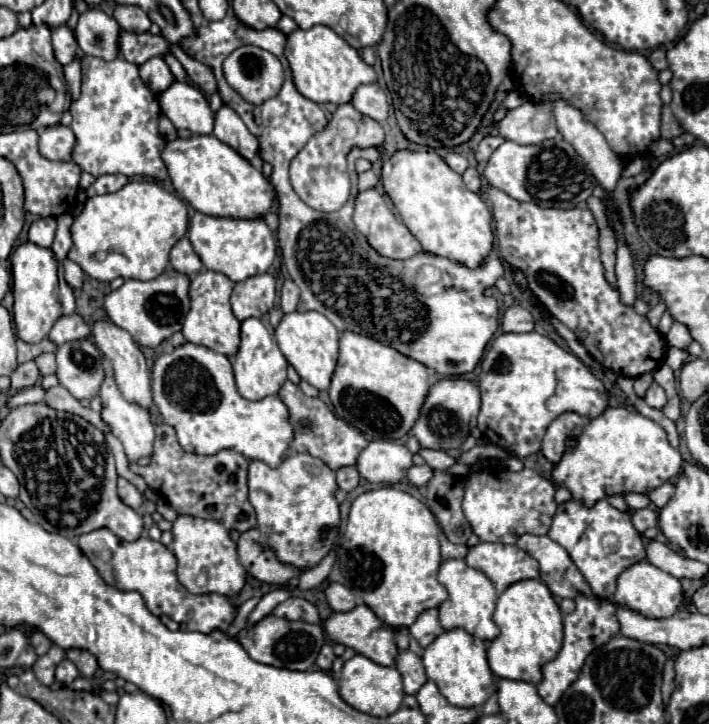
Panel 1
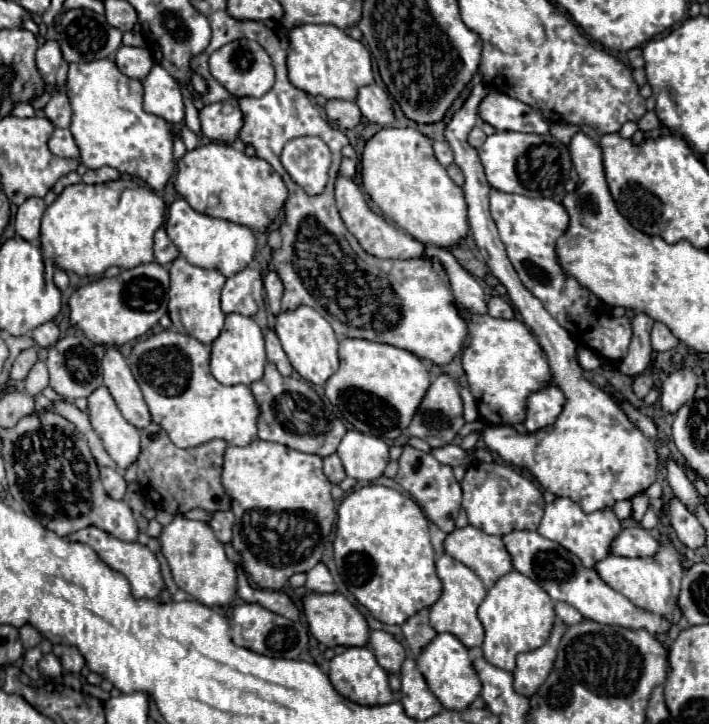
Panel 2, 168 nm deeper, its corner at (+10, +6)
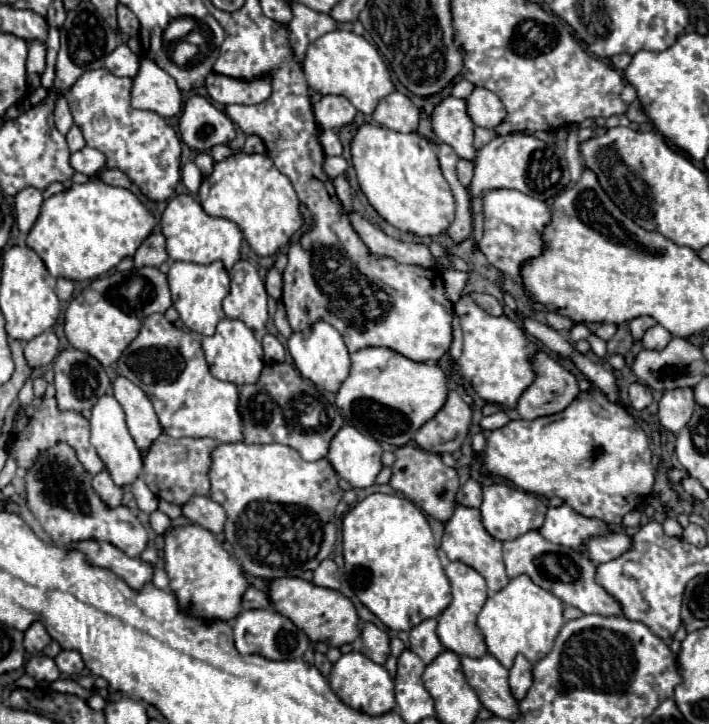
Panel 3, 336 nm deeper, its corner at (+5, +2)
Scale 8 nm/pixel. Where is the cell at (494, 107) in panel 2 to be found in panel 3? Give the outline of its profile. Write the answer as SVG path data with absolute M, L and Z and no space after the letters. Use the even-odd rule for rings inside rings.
M475 87L465 101L467 101L467 113L469 113L471 121L479 127L493 129L507 115L499 97L495 93L491 93L489 89Z

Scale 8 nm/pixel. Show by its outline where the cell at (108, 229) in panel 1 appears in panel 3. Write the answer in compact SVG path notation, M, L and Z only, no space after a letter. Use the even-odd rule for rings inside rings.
M87 181L45 199L41 215L31 227L25 243L37 251L51 275L87 281L105 275L111 267L119 265L123 257L133 257L141 241L151 235L153 227L155 217L135 193L101 181Z

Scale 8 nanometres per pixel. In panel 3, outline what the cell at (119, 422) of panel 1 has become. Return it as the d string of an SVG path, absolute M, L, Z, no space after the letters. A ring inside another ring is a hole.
M103 395L99 397L99 401L93 407L93 415L91 415L91 443L95 445L99 457L105 463L105 469L111 473L111 479L119 485L119 487L127 487L131 485L143 467L143 455L137 449L133 437L129 435L127 423L125 423L125 413L121 409L121 405L115 401L113 395Z

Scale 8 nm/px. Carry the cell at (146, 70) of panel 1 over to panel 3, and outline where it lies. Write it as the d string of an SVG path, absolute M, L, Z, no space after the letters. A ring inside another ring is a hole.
M121 43L115 51L107 55L105 67L117 77L133 77L139 69L139 55L133 53L125 43Z

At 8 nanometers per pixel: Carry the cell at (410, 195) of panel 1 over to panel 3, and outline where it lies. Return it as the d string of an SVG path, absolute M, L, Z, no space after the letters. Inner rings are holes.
M363 123L353 135L351 159L361 191L385 221L419 237L437 237L447 231L455 217L455 199L439 169L435 143L417 133L395 133Z

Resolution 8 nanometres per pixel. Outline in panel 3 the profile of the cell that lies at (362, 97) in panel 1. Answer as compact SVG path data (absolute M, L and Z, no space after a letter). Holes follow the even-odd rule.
M395 91L379 101L373 119L391 131L413 133L419 125L419 109L411 103L409 97Z

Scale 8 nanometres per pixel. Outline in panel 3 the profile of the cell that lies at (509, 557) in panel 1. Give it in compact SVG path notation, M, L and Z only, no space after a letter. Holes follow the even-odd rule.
M455 505L453 515L445 523L445 533L441 539L441 549L445 551L449 561L461 561L469 567L473 567L477 573L481 573L487 581L489 591L497 593L509 583L509 577L505 573L503 565L503 555L501 555L501 541L491 537L481 523L481 513L475 507L465 507L465 505Z

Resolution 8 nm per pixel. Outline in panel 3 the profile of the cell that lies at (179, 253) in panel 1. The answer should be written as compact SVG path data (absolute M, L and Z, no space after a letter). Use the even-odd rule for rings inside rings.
M151 233L133 255L135 267L147 267L147 265L159 267L165 261L167 261L165 237L161 233Z

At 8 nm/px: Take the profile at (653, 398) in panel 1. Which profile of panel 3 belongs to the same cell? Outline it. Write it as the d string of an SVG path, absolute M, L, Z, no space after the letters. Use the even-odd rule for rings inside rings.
M631 383L629 385L629 403L635 411L643 411L645 407L649 407L653 401L651 397L651 389L647 389L647 385L643 383Z

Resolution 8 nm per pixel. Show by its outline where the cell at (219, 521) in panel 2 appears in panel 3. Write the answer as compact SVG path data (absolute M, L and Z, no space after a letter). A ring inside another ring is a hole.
M191 497L191 501L187 501L187 505L181 507L181 513L193 521L197 521L201 527L209 529L211 533L221 533L227 513L225 509L211 501L209 497Z

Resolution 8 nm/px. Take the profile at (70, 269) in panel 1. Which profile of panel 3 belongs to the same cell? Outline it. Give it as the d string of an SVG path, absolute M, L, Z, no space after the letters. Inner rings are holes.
M57 279L57 297L61 301L69 301L73 295L73 283L69 279Z

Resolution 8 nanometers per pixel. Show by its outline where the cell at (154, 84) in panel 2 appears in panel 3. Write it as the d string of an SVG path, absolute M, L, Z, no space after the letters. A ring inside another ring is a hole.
M141 57L139 73L131 85L131 107L155 111L161 117L173 117L181 113L181 91L175 79L155 65L155 61Z

